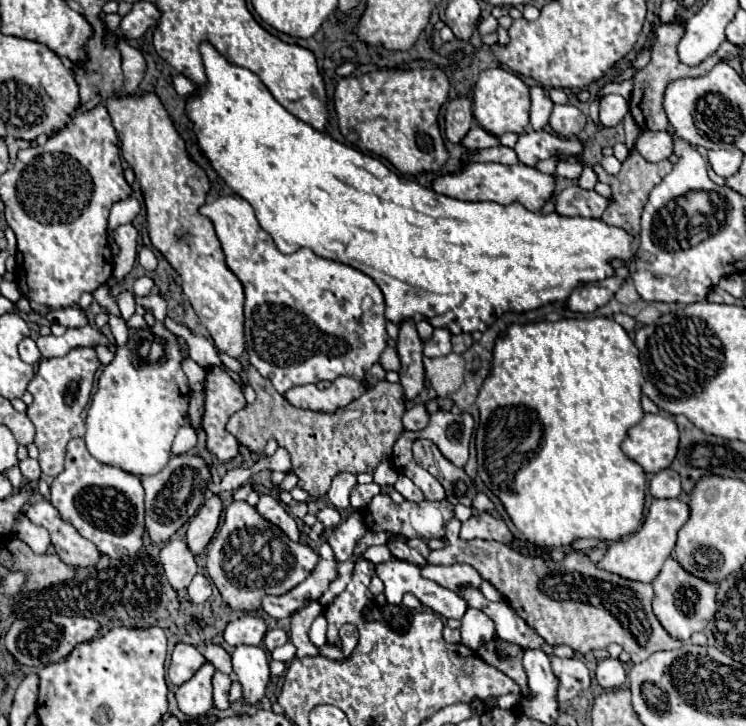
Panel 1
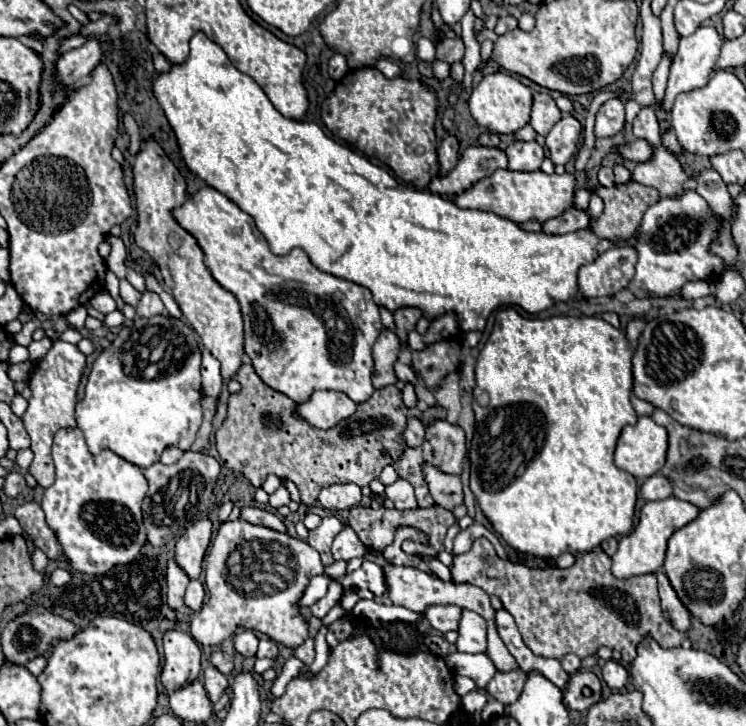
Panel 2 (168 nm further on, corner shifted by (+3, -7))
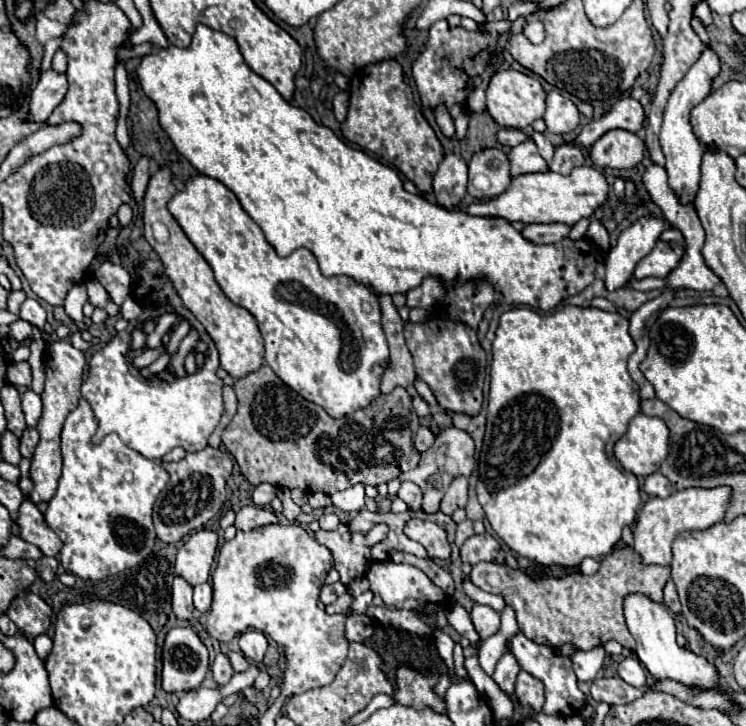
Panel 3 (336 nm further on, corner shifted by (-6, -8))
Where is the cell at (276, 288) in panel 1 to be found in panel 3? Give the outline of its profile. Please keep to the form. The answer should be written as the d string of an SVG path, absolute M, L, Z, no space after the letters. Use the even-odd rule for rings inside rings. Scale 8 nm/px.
M207 175L189 177L187 183L185 183L185 189L179 191L179 193L169 201L167 207L169 207L171 215L177 219L177 223L181 225L181 229L185 231L185 235L189 237L189 241L197 247L197 251L199 251L199 253L205 257L205 261L211 265L211 269L213 269L213 273L215 273L215 279L217 279L219 287L223 289L223 293L225 293L235 305L247 309L247 311L255 317L255 321L257 321L257 325L259 325L259 331L261 331L261 337L263 337L263 341L265 341L265 361L267 361L267 365L269 365L269 367L271 367L293 391L297 391L303 399L307 399L307 401L311 401L311 403L323 407L323 409L325 409L331 417L335 417L335 419L345 417L345 415L351 415L351 413L355 413L357 409L365 409L365 407L381 393L381 391L379 391L379 381L381 381L381 375L383 375L383 371L385 371L385 367L387 367L387 363L389 363L389 349L387 349L385 333L383 333L383 329L381 329L381 309L379 309L379 301L377 301L377 295L375 295L369 287L365 287L363 283L357 283L355 279L345 277L345 275L337 275L337 277L325 279L325 277L321 275L319 267L317 267L315 255L313 255L309 249L303 249L303 247L301 247L301 249L295 249L289 257L279 257L279 255L275 253L275 249L267 243L263 231L261 231L261 229L251 221L251 217L243 211L243 207L241 207L241 203L239 203L239 199L235 197L235 193L229 191L221 181L217 181L217 179L213 179L213 177L207 177Z

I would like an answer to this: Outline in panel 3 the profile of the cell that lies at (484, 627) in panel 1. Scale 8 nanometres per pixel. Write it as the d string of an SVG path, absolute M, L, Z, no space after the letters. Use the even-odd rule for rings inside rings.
M475 603L473 611L471 611L471 619L473 619L473 625L475 625L481 641L491 637L499 629L499 613L487 605Z

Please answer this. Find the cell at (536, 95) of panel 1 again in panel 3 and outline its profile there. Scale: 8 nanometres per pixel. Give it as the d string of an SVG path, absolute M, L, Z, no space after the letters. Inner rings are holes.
M551 91L547 95L547 111L543 119L551 133L565 135L579 125L579 111L571 99L563 97L559 91Z

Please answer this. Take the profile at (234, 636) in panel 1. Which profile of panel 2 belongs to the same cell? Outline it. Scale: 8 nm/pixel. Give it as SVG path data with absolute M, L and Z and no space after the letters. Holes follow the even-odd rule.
M238 630L234 634L234 648L240 652L244 658L250 658L256 654L258 648L258 636L252 630Z

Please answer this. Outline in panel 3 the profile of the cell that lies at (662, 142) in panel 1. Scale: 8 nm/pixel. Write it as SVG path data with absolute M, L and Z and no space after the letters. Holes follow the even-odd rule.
M611 129L591 145L591 161L597 167L629 169L641 163L645 143L631 131Z

